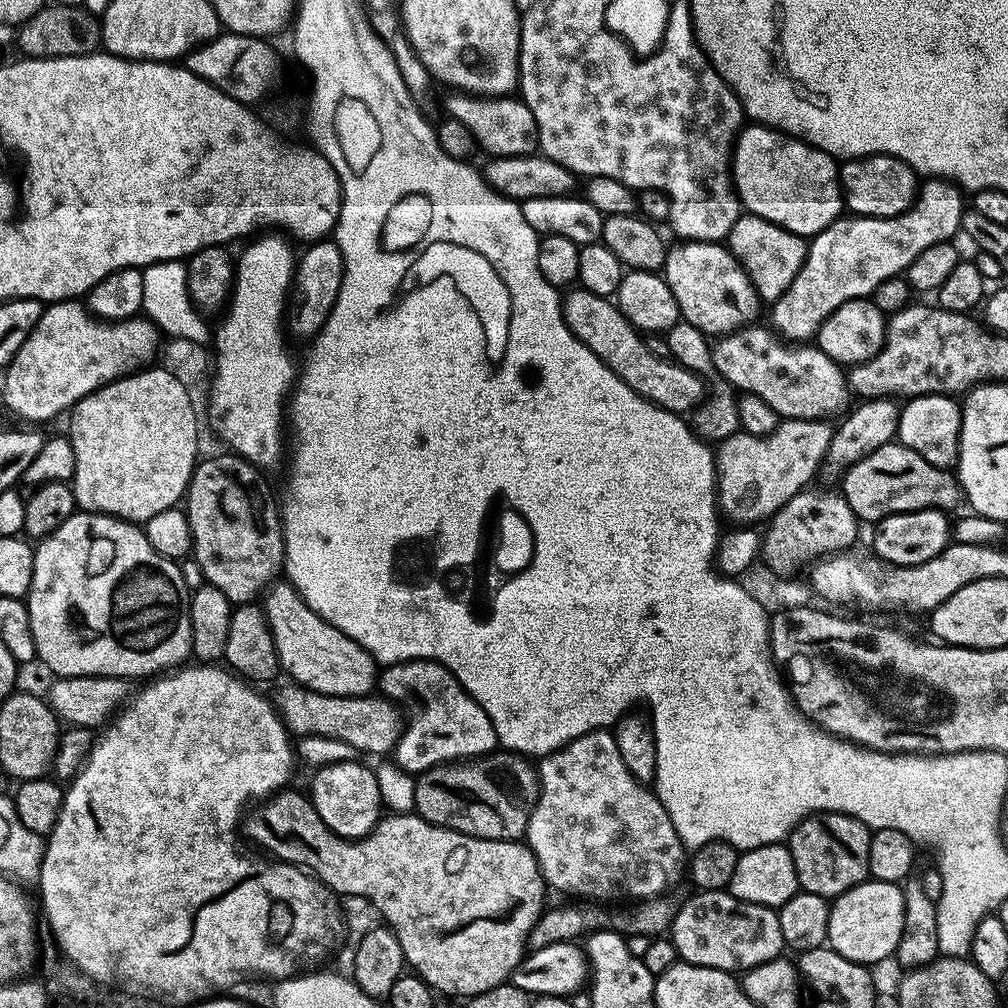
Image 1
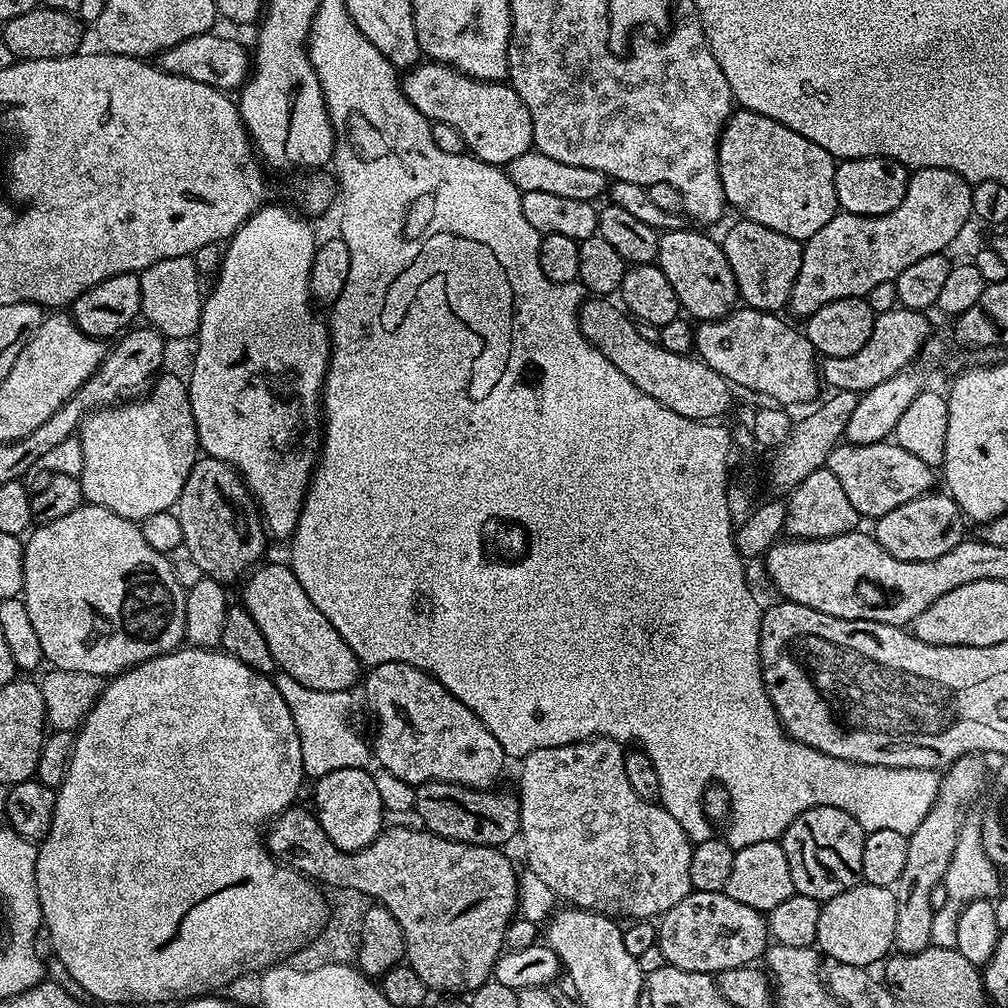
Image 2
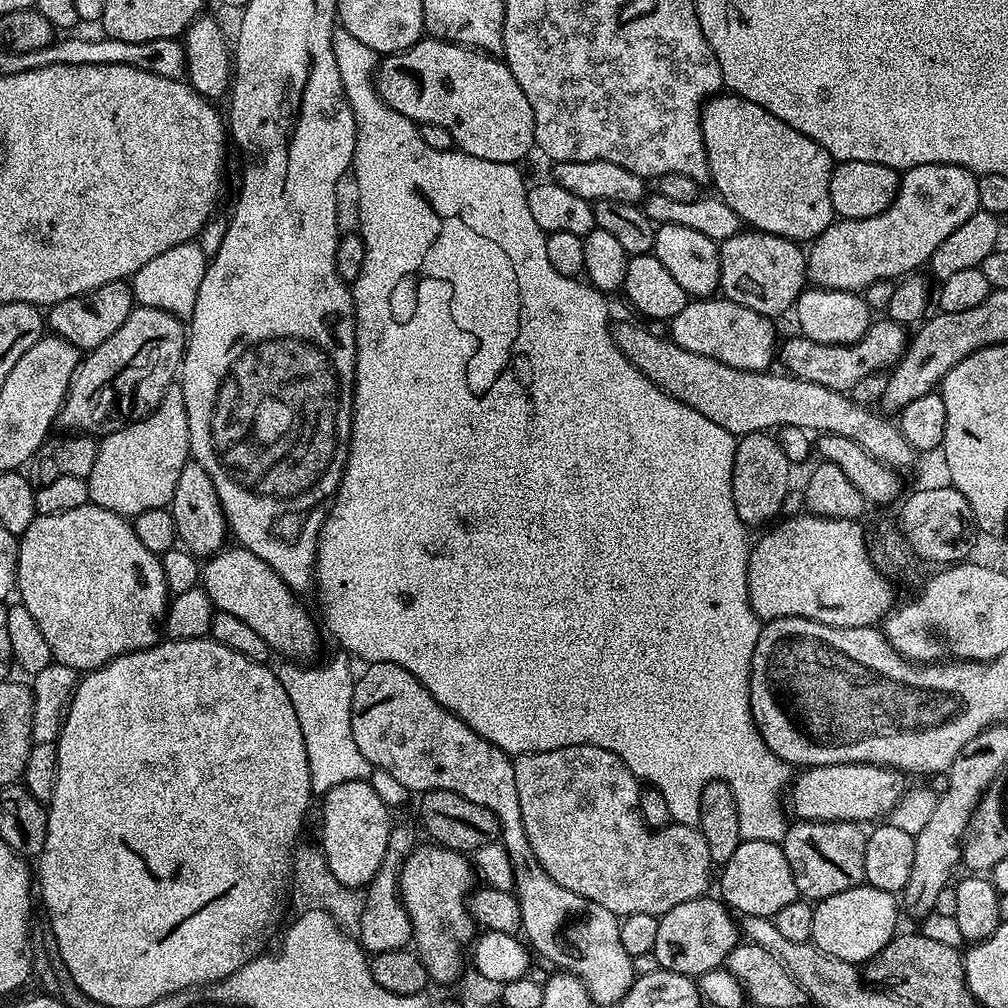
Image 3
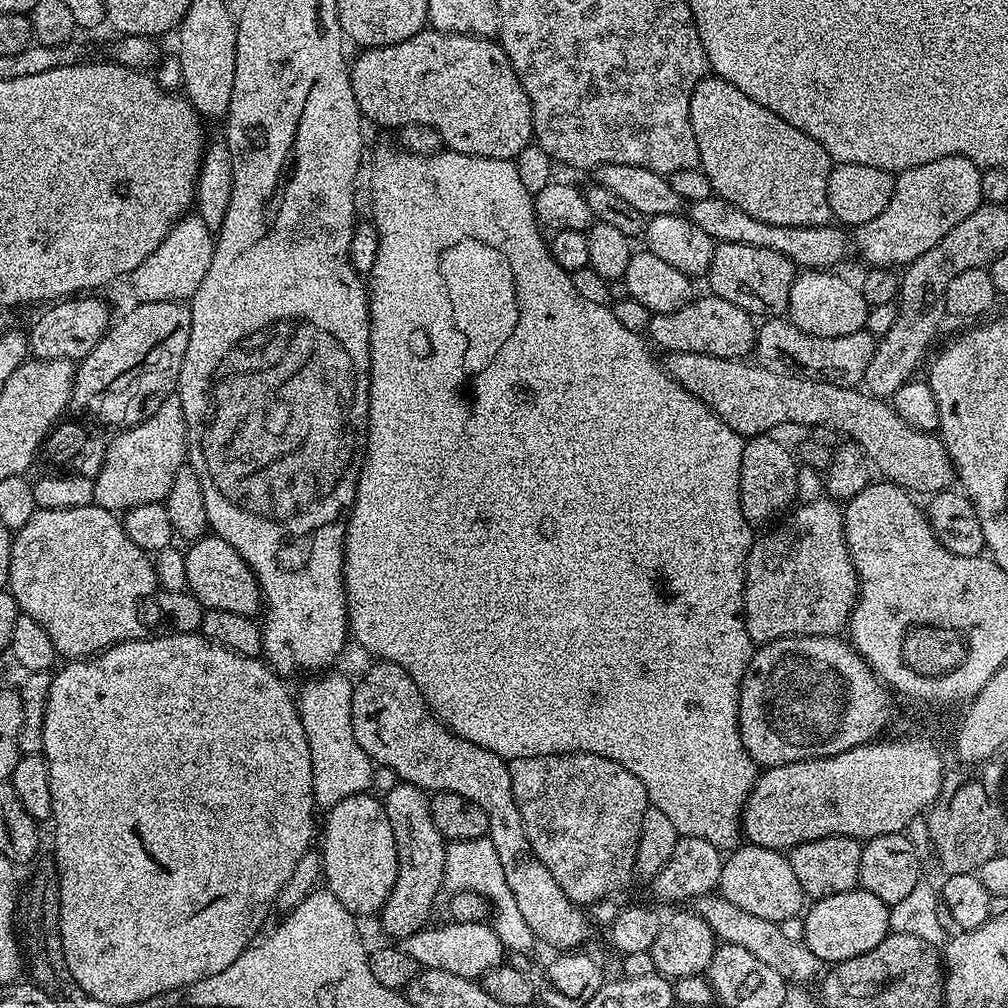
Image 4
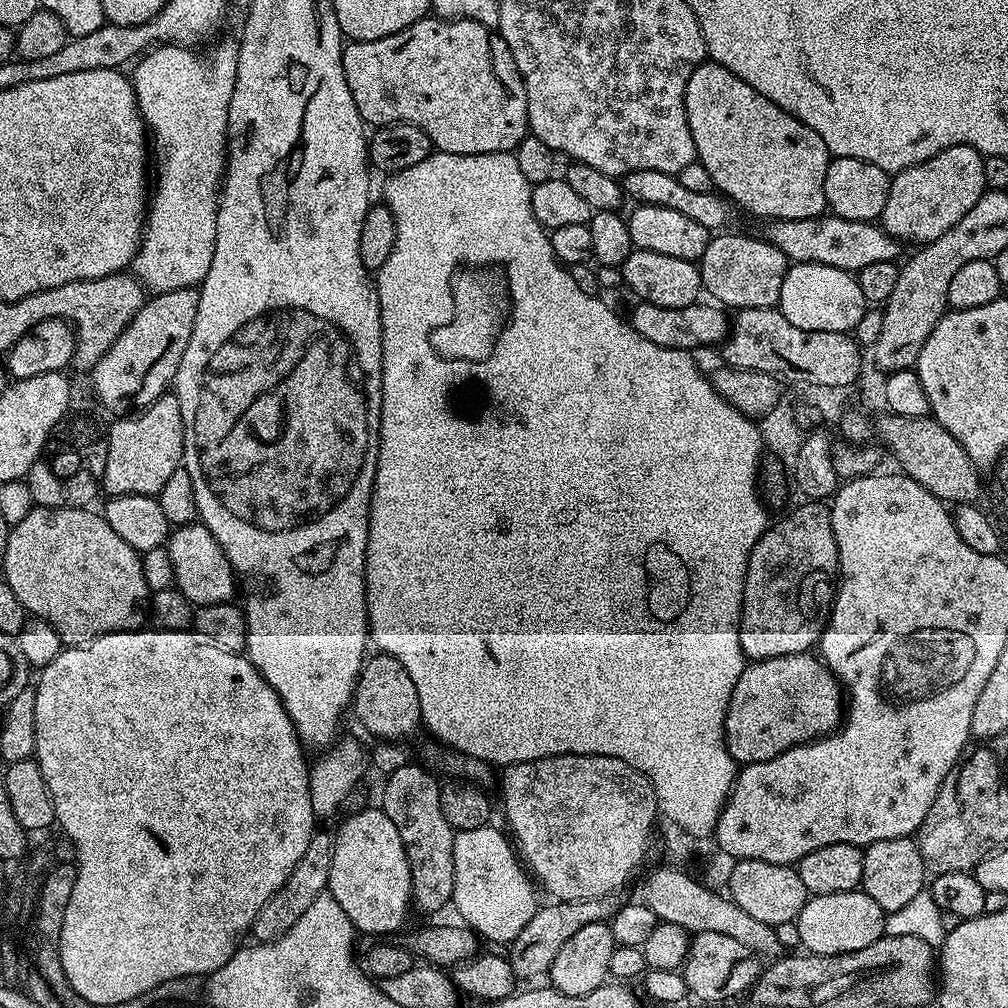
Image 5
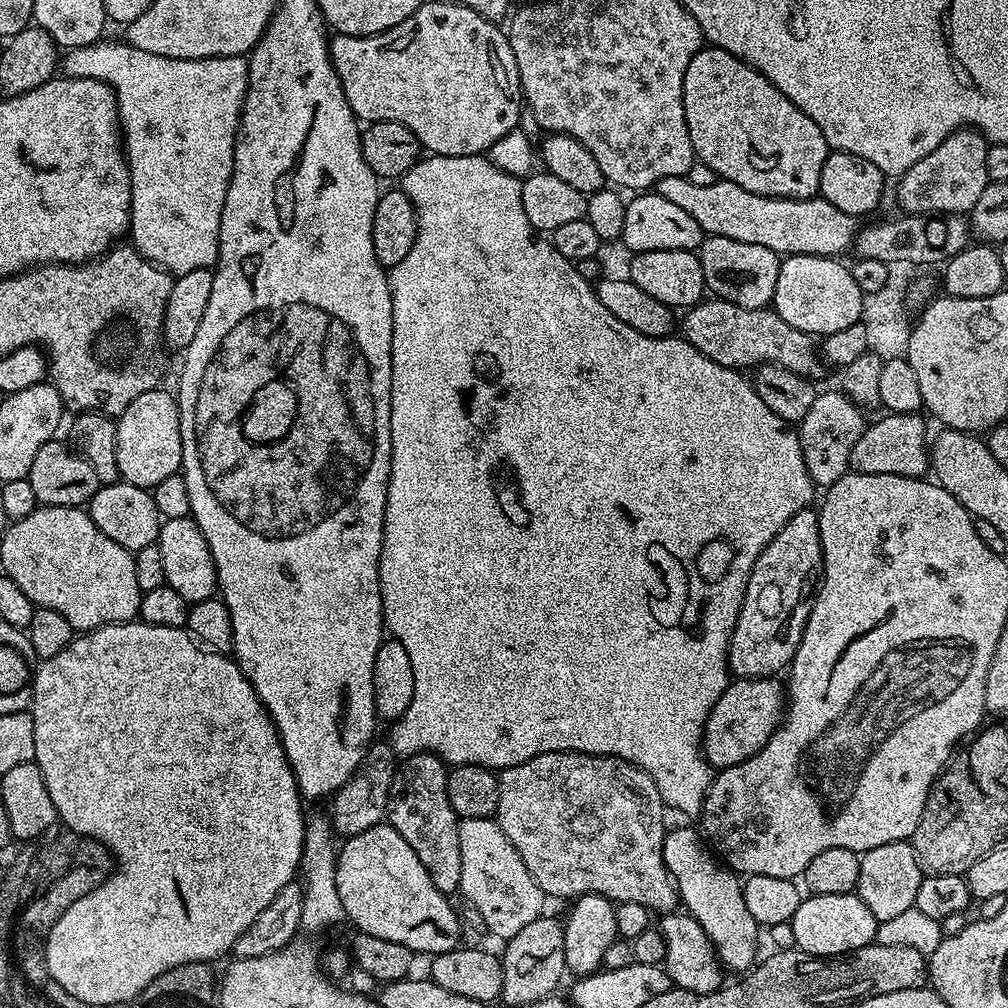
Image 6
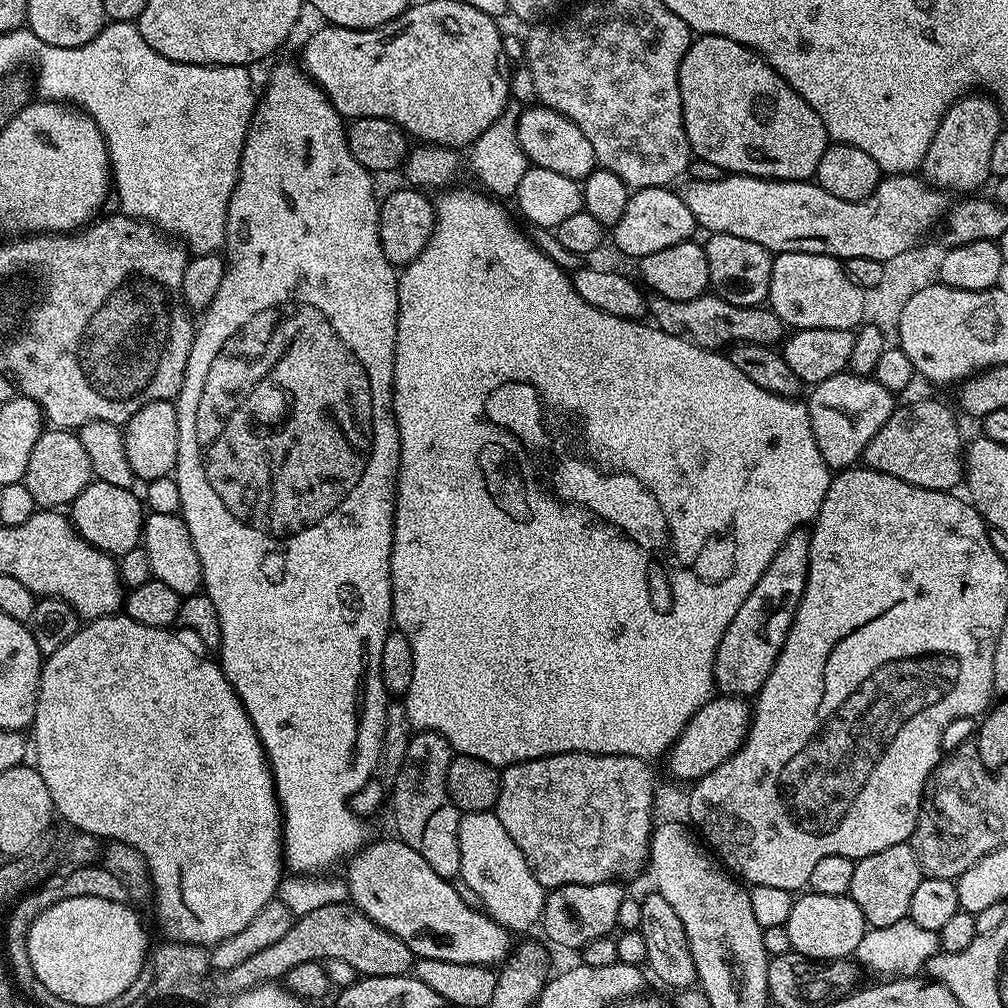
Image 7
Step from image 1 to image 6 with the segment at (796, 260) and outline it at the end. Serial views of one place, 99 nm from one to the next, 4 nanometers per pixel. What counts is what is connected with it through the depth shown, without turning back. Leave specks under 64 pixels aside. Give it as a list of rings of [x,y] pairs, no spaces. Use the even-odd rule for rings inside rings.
[[[705,235],[698,255],[702,262],[705,289],[713,297],[734,302],[747,308],[767,308],[774,298],[774,286],[778,286],[778,270],[781,257],[766,246],[754,242],[738,242],[734,238]]]

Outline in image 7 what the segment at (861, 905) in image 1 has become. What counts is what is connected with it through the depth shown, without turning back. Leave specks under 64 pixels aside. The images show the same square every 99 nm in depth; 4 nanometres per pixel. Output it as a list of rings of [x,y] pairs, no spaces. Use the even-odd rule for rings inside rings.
[[[814,891],[797,895],[793,899],[786,927],[792,951],[801,952],[812,960],[842,960],[851,957],[866,931],[862,910],[858,910],[851,896],[827,896]]]

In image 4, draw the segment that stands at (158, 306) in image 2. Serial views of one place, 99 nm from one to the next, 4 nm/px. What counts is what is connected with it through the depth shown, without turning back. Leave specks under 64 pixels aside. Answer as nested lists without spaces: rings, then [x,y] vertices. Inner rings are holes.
[[[185,214],[179,222],[162,238],[162,246],[142,262],[131,274],[132,292],[139,303],[191,301],[193,294],[202,286],[206,270],[210,270],[210,258],[216,249],[214,234],[196,214]]]

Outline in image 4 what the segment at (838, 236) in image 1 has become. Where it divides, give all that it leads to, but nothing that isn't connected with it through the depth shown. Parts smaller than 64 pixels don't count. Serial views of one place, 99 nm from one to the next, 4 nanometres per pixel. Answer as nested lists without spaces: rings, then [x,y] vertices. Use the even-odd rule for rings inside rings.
[[[947,156],[899,173],[886,210],[855,229],[854,240],[864,251],[865,265],[873,268],[907,266],[922,258],[930,246],[938,246],[962,218],[970,218],[970,214],[980,208],[984,200],[981,171],[970,158]]]

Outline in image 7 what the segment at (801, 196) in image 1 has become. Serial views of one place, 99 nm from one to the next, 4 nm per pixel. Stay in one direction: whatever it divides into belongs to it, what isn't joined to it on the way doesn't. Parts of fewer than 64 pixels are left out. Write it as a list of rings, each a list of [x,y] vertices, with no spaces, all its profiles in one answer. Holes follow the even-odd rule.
[[[697,35],[680,63],[680,97],[682,98],[682,118],[688,144],[692,147],[693,157],[714,162],[714,166],[722,166],[725,174],[737,176],[756,176],[760,180],[807,180],[811,181],[818,170],[818,162],[822,162],[822,154],[830,146],[826,126],[822,126],[822,118],[806,103],[781,76],[768,65],[764,57],[752,48],[742,46],[725,36]]]

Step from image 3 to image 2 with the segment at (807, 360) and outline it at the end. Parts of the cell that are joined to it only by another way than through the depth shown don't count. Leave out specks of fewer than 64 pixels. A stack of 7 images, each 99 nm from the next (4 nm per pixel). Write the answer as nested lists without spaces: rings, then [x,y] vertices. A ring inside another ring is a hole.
[[[899,306],[885,312],[877,312],[874,330],[870,334],[866,346],[862,346],[862,350],[858,350],[858,354],[823,357],[823,383],[825,380],[830,386],[829,389],[838,392],[863,394],[874,390],[874,386],[886,382],[886,378],[905,371],[911,365],[908,363],[919,357],[924,345],[933,335],[932,328],[928,325],[928,318],[923,312],[915,312]]]

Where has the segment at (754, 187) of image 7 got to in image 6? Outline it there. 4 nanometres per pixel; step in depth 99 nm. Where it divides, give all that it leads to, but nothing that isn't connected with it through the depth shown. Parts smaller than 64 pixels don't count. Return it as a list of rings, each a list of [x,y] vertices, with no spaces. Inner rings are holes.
[[[687,176],[662,178],[654,191],[681,210],[686,210],[700,229],[710,236],[734,238],[738,242],[754,242],[778,254],[793,256],[839,257],[853,247],[858,231],[857,217],[842,214],[838,206],[830,206],[819,195],[808,200],[791,200],[777,196],[759,196],[734,186],[734,182],[717,179],[714,186],[694,186]]]

